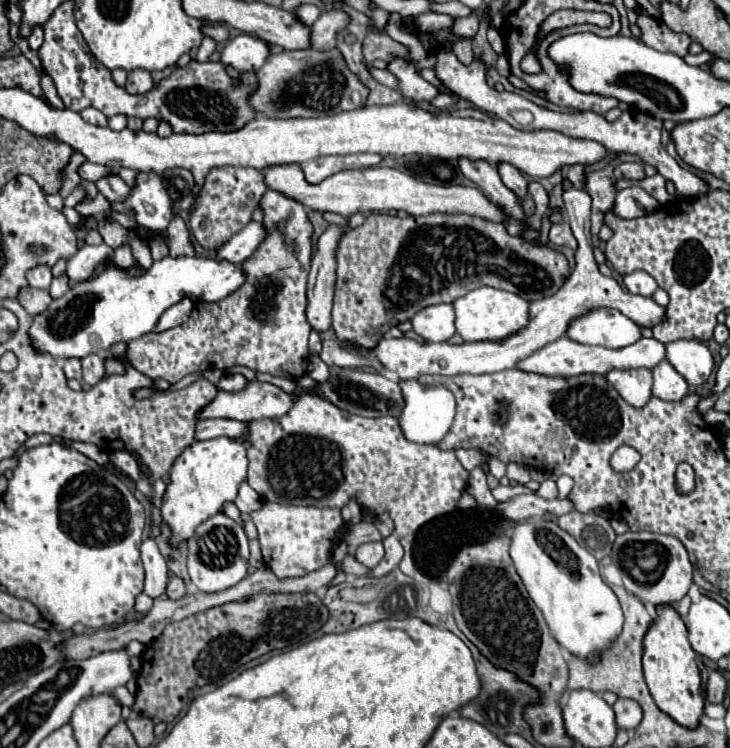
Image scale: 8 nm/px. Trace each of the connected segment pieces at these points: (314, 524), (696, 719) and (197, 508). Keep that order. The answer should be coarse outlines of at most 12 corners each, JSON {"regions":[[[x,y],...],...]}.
{"regions":[[[264,502],[250,518],[276,578],[326,566],[340,508]],[[658,606],[642,666],[656,706],[696,730],[708,672],[674,608]],[[194,442],[170,468],[172,544],[232,502],[246,442]]]}

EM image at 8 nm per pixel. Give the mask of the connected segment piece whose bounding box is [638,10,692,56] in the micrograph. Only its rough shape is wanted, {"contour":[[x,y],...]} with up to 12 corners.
{"contour":[[638,10],[642,42],[658,52],[688,54],[688,34],[674,34]]}

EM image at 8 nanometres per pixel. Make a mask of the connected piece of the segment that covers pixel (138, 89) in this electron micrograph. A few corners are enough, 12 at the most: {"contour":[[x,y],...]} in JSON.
{"contour":[[148,70],[128,72],[128,94],[146,94],[152,90]]}

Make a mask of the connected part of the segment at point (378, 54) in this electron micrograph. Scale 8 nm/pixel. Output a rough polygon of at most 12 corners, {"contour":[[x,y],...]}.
{"contour":[[372,28],[366,34],[364,60],[392,62],[408,58],[410,50],[386,32]]}

